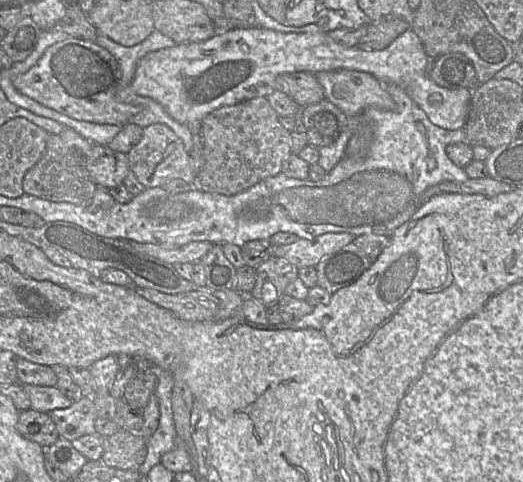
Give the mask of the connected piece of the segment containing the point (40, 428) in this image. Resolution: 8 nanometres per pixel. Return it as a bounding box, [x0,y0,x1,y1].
[16,409,59,448]

